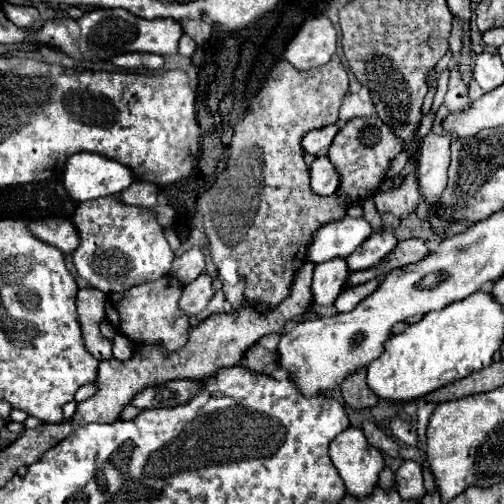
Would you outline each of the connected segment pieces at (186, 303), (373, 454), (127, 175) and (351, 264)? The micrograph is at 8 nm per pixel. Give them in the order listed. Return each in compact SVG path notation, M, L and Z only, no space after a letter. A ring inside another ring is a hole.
M202 274L192 284L186 284L184 294L180 298L180 308L190 316L196 316L198 312L202 312L214 296L212 284L214 284L214 278L208 274Z
M348 428L330 444L330 458L350 496L364 500L378 484L378 474L384 470L380 450L370 446L360 428Z
M90 152L70 156L64 170L64 186L76 202L118 196L132 182L134 176L126 166Z
M384 228L384 232L374 232L364 244L360 244L360 248L356 248L356 252L352 252L352 256L346 258L346 264L352 272L372 268L386 254L390 254L394 250L394 246L396 246L394 234Z

